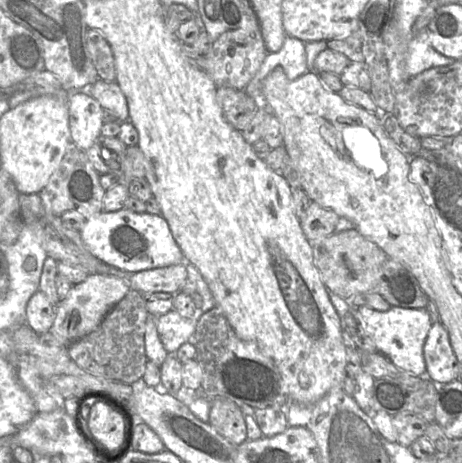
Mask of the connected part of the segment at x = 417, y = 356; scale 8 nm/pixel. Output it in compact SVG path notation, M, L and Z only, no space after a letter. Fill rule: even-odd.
M360 306L354 308L352 313L373 340L377 352L386 356L401 370L415 376L426 376L423 348L433 321L425 309L391 306L389 310L383 312Z

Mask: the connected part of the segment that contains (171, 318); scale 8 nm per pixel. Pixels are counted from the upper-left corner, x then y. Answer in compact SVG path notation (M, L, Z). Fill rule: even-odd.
M171 310L156 318L156 328L164 349L174 354L182 344L190 341L195 332L195 322Z

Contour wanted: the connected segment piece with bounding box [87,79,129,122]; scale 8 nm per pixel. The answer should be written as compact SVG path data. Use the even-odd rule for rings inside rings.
M99 79L88 87L87 92L104 110L115 114L120 122L129 121L127 99L116 82L105 82Z

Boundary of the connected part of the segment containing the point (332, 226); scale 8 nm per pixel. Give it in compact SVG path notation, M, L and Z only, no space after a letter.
M311 202L303 218L301 229L309 242L317 242L336 232L339 217L333 210Z

